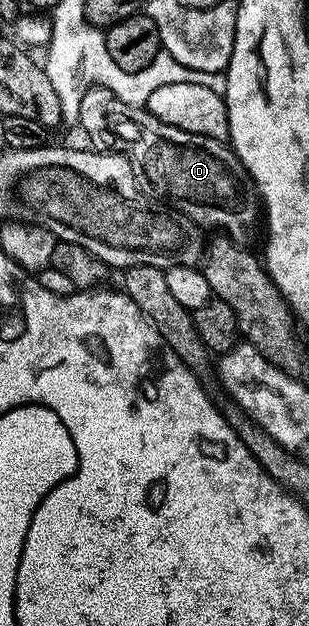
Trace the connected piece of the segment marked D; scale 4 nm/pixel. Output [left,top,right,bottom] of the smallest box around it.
[79,85,263,247]

